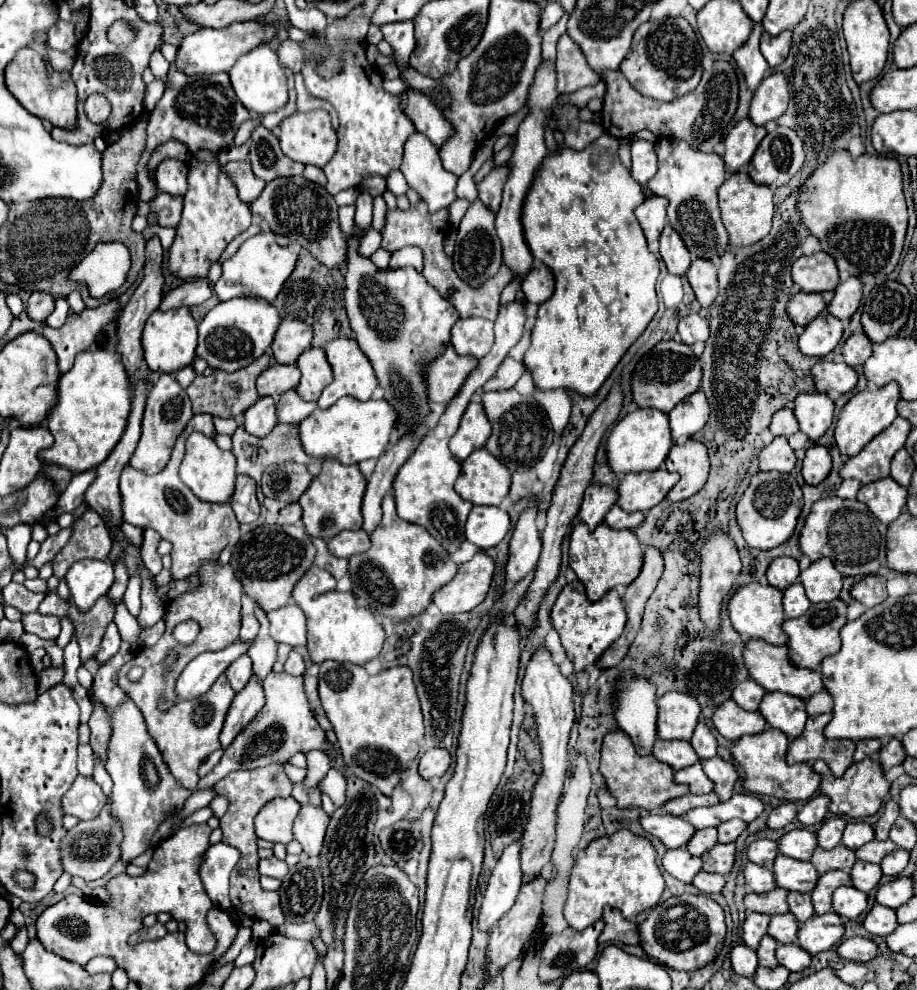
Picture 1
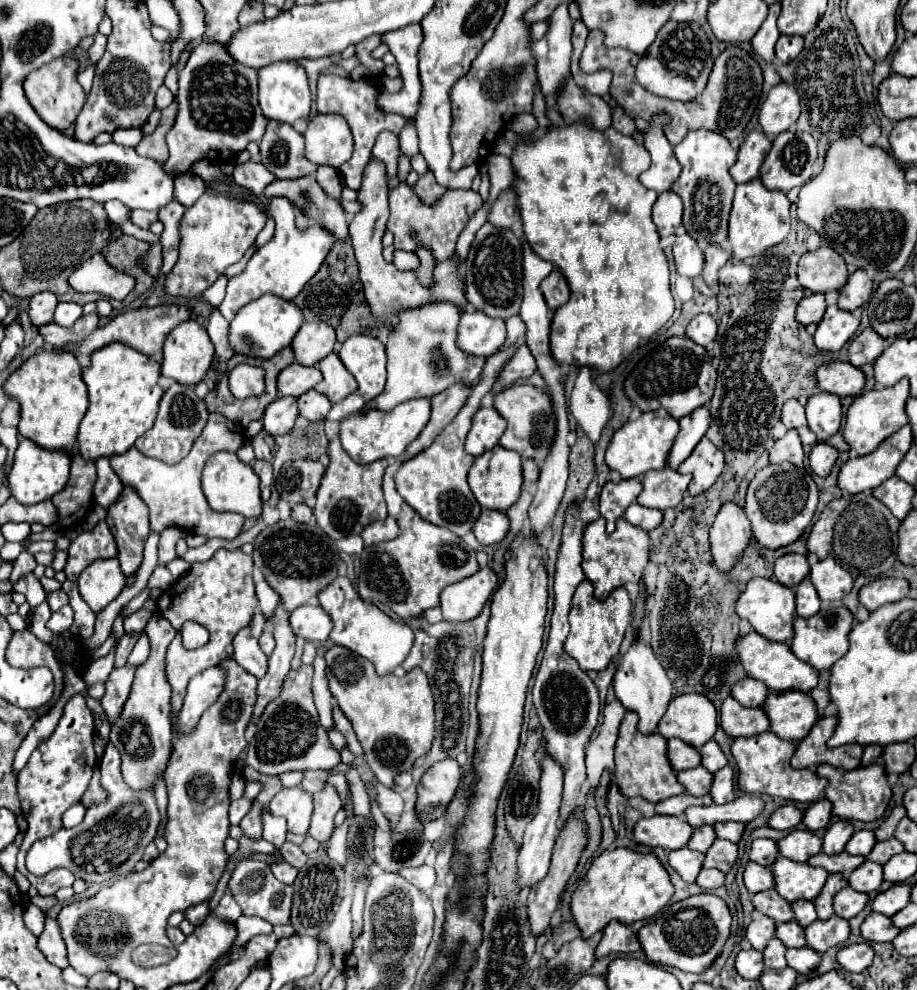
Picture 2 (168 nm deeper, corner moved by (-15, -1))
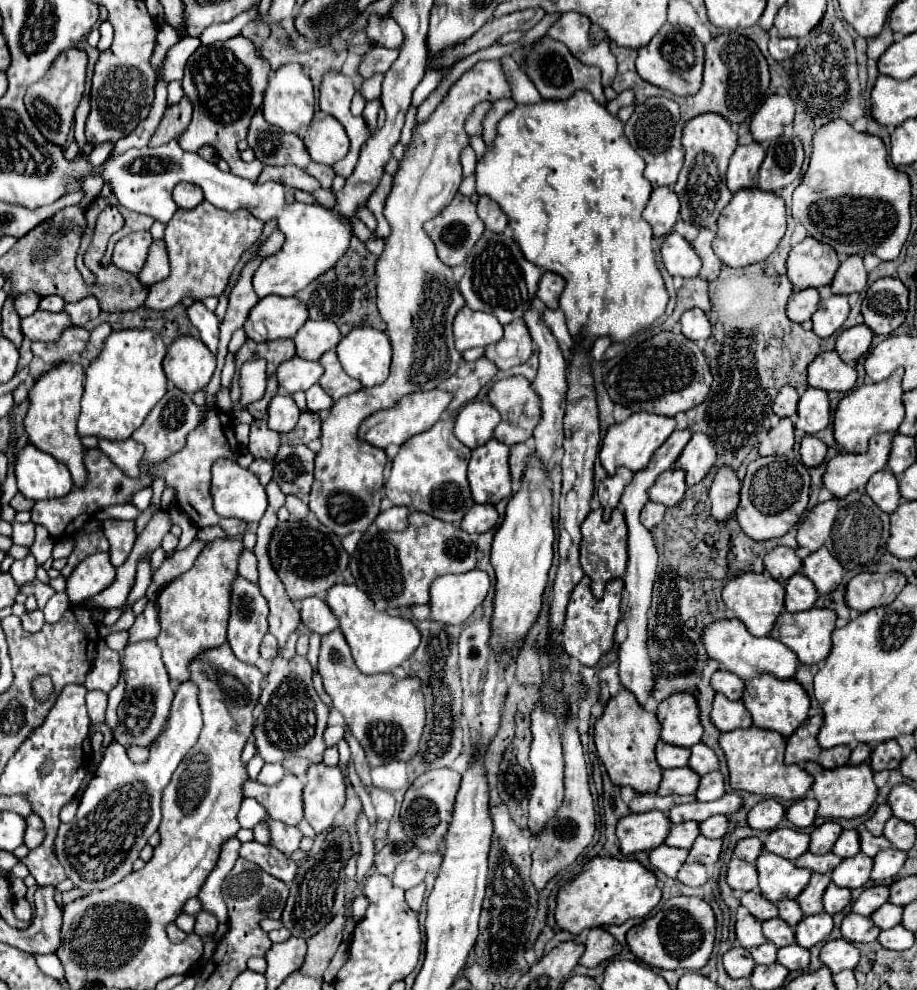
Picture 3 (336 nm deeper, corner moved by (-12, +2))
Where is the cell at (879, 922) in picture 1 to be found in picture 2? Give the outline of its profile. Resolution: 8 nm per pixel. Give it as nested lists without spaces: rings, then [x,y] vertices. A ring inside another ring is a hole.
[[[869,914],[861,924],[861,936],[869,942],[891,942],[899,930],[891,924],[891,918],[883,914]]]

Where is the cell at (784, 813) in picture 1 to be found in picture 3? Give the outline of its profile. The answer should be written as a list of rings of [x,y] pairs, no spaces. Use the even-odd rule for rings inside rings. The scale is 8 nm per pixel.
[[[764,799],[748,813],[748,825],[752,829],[772,831],[780,827],[786,819],[786,807],[776,799]]]

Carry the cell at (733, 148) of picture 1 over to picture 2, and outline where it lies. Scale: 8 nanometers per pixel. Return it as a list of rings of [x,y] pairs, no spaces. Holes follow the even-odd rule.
[[[753,130],[739,148],[739,158],[731,166],[731,176],[737,184],[749,182],[759,176],[759,168],[771,150],[771,140],[763,136],[761,130]]]

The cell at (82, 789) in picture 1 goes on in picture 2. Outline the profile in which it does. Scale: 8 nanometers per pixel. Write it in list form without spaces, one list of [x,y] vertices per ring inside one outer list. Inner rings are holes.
[[[95,768],[95,772],[93,772],[93,778],[91,778],[91,782],[89,782],[89,788],[85,790],[85,794],[83,794],[83,798],[81,798],[81,802],[85,804],[85,808],[91,808],[95,802],[99,802],[99,800],[105,800],[105,792],[103,792],[103,788],[101,788],[101,784],[99,784],[99,768]]]

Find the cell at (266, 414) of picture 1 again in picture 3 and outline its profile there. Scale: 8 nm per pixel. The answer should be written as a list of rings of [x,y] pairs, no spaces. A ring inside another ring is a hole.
[[[276,395],[268,407],[268,427],[278,433],[288,433],[298,421],[298,407],[290,395]]]

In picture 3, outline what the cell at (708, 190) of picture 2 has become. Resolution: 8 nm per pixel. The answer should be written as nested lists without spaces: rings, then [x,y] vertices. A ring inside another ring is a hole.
[[[706,113],[702,117],[690,119],[684,125],[682,147],[686,151],[686,159],[680,177],[674,185],[674,191],[680,197],[680,217],[686,223],[714,229],[722,209],[730,203],[732,197],[726,185],[726,169],[736,149],[736,133],[732,131],[732,125],[724,117],[716,113]]]

